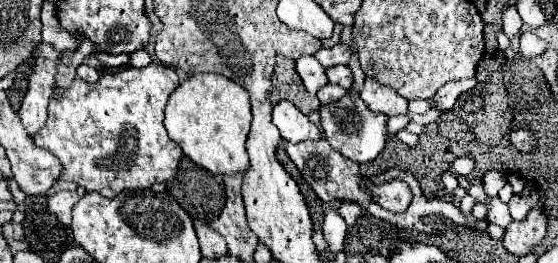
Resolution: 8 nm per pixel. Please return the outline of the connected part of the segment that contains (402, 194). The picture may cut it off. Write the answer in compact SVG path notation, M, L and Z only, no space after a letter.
M363 178L363 185L375 195L375 201L379 205L391 211L405 211L413 199L410 188L403 181L392 180L381 185L373 185L367 178Z

